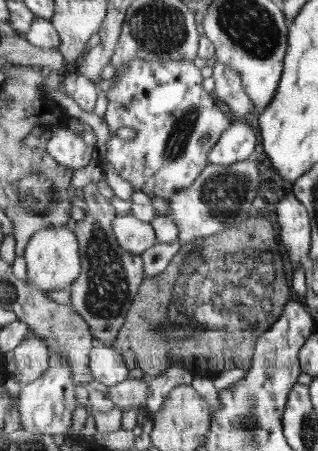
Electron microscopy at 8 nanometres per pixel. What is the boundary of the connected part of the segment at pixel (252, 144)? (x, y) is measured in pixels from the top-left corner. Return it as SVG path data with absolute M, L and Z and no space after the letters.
M235 118L231 127L220 137L218 144L212 148L209 164L230 166L236 162L254 156L258 146L258 134L253 125Z

